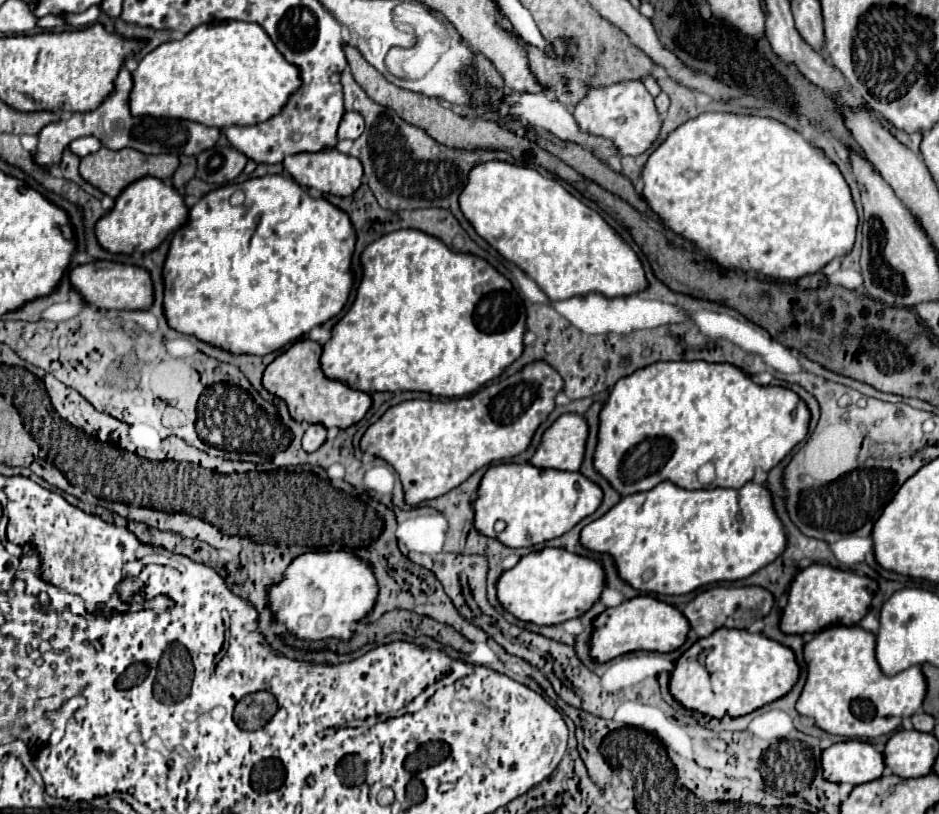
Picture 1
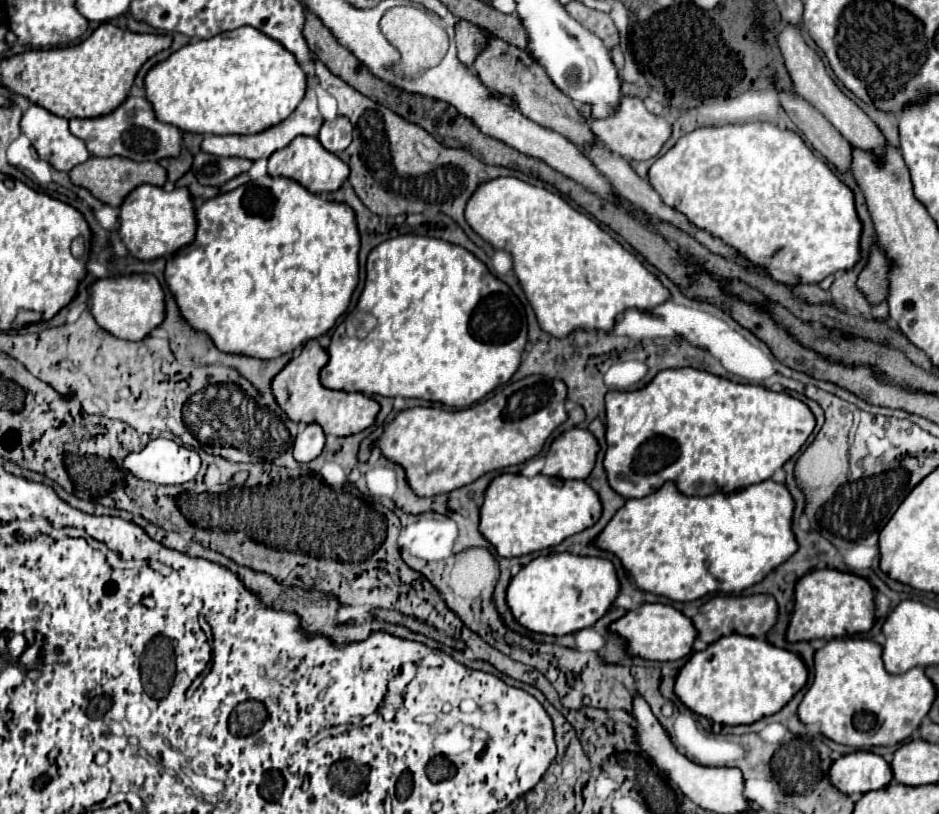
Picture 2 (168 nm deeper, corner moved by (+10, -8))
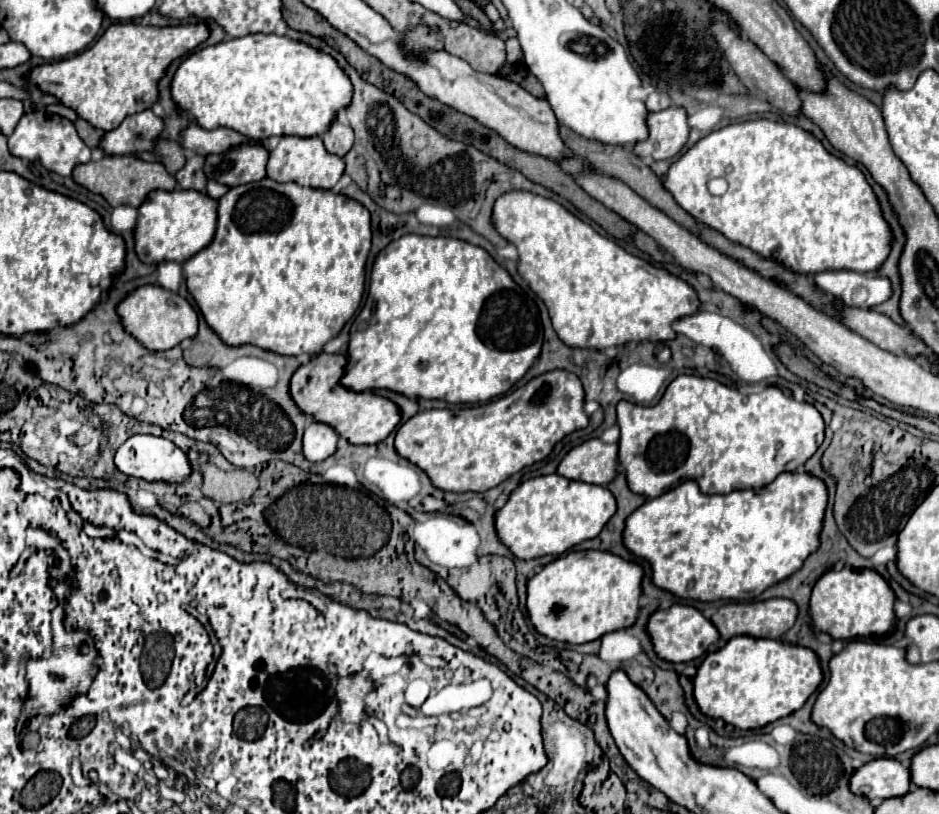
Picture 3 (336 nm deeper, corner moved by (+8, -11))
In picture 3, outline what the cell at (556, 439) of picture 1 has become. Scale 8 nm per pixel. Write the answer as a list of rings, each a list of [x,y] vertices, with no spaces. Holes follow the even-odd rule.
[[[591,438],[565,454],[557,474],[569,480],[607,486],[617,474],[617,444]]]

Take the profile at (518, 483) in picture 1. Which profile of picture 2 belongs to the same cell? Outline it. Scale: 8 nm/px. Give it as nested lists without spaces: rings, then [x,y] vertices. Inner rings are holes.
[[[505,473],[495,477],[485,493],[485,501],[481,505],[479,529],[501,557],[521,557],[533,551],[559,545],[563,539],[595,525],[599,517],[601,517],[601,499],[585,481],[565,481],[565,479],[555,479],[547,475],[535,475],[533,479],[529,479],[523,475]]]

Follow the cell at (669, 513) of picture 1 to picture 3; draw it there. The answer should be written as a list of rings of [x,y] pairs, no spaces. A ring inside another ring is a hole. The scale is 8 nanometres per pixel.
[[[803,470],[795,472],[795,474],[781,474],[777,476],[771,484],[759,488],[759,490],[733,490],[731,494],[713,494],[713,496],[707,496],[707,494],[701,494],[697,482],[693,480],[687,480],[683,484],[679,484],[677,488],[653,498],[653,500],[647,500],[645,504],[641,504],[635,512],[631,512],[625,520],[625,530],[623,530],[623,544],[625,548],[635,554],[637,558],[641,560],[647,560],[649,566],[651,566],[651,572],[653,572],[653,584],[657,588],[663,588],[679,598],[685,598],[685,600],[699,600],[699,602],[713,602],[713,600],[753,600],[757,598],[765,588],[785,580],[789,574],[793,574],[795,570],[801,568],[803,560],[813,552],[817,550],[819,546],[819,532],[821,532],[821,522],[823,522],[823,514],[825,514],[825,508],[827,508],[827,490],[825,490],[825,484],[809,474],[805,474]]]

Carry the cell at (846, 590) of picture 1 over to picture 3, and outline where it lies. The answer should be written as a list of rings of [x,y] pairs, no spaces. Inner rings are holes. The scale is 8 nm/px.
[[[845,568],[839,572],[825,572],[813,586],[809,610],[813,618],[813,628],[829,634],[835,640],[853,640],[867,636],[883,636],[893,632],[895,594],[891,586],[873,570]]]

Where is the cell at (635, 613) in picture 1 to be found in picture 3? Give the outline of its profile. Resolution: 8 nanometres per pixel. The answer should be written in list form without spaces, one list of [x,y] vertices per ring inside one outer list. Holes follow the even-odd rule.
[[[673,604],[667,610],[657,610],[649,616],[647,632],[651,636],[653,648],[659,658],[667,662],[689,662],[707,652],[707,648],[717,642],[717,628],[693,606]]]

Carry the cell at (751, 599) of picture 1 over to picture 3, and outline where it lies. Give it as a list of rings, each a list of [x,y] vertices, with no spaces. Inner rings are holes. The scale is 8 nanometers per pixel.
[[[771,598],[771,600],[761,600],[761,602],[731,602],[721,606],[713,616],[711,622],[719,630],[721,640],[727,642],[733,636],[755,636],[755,638],[773,638],[779,640],[795,622],[797,618],[797,606],[789,602],[787,598]]]

